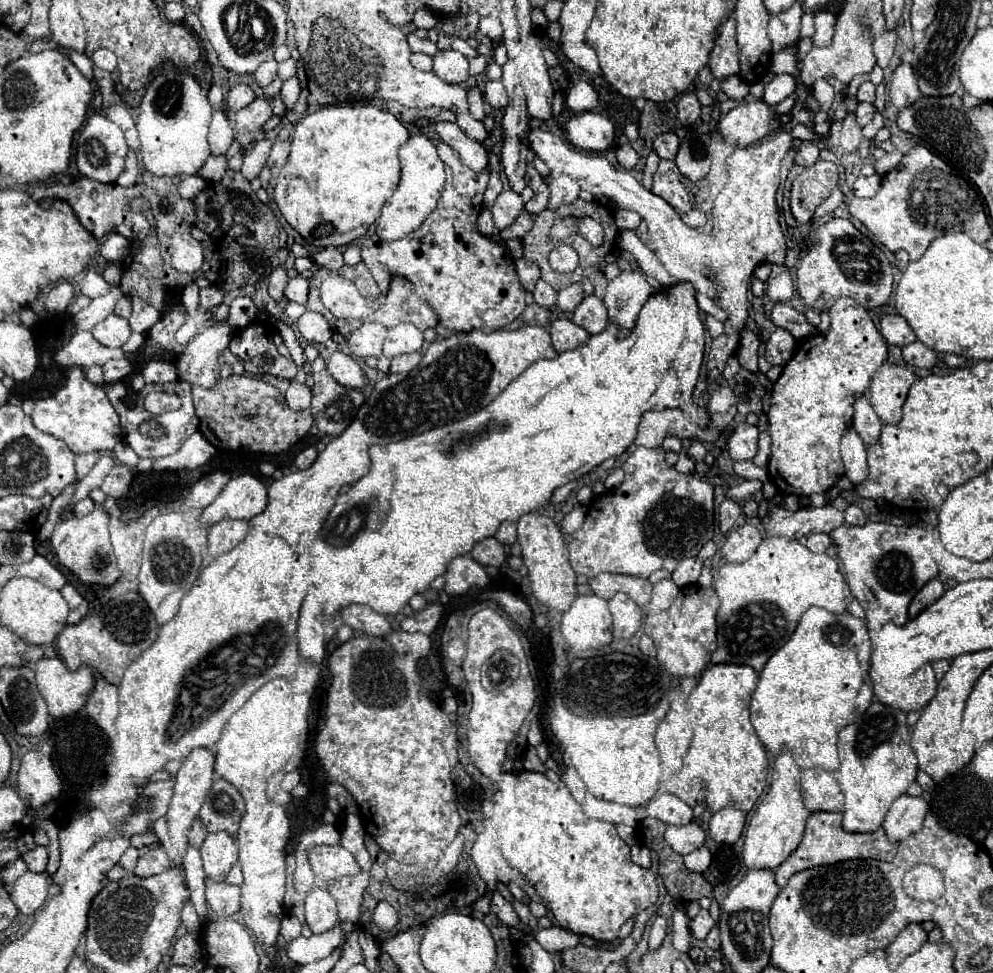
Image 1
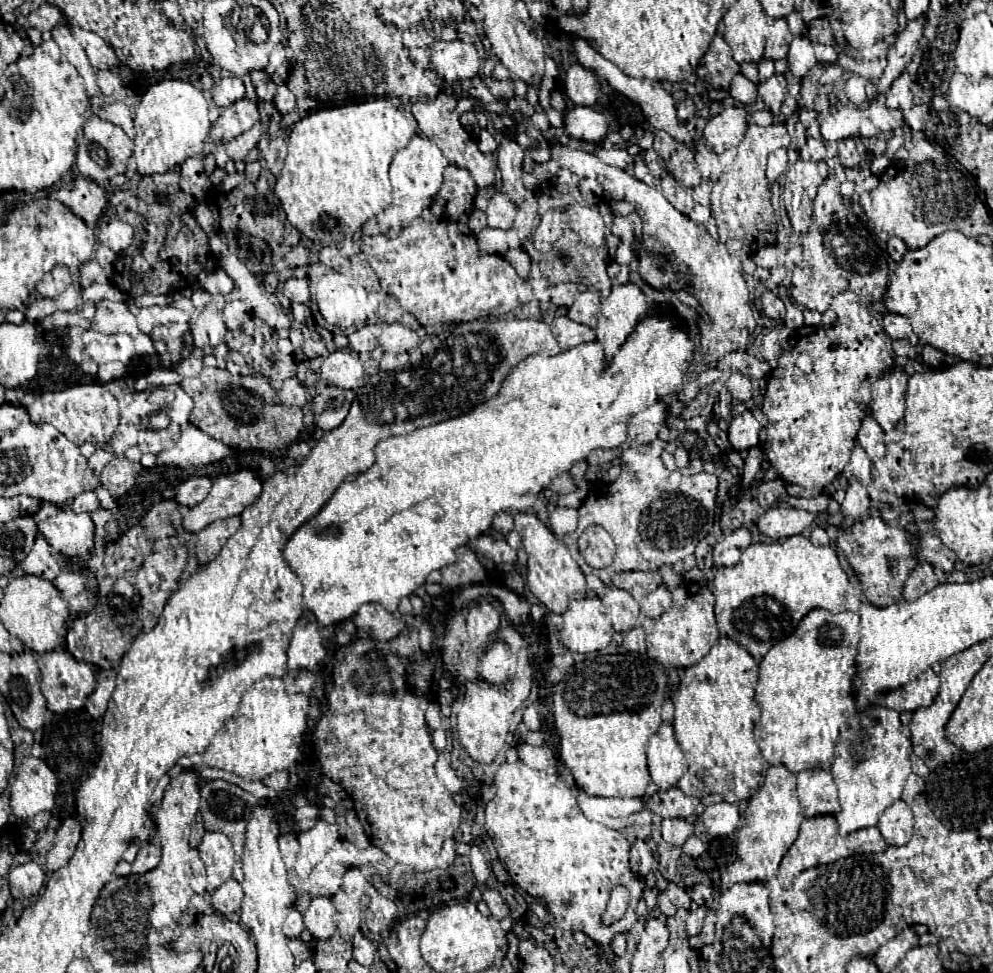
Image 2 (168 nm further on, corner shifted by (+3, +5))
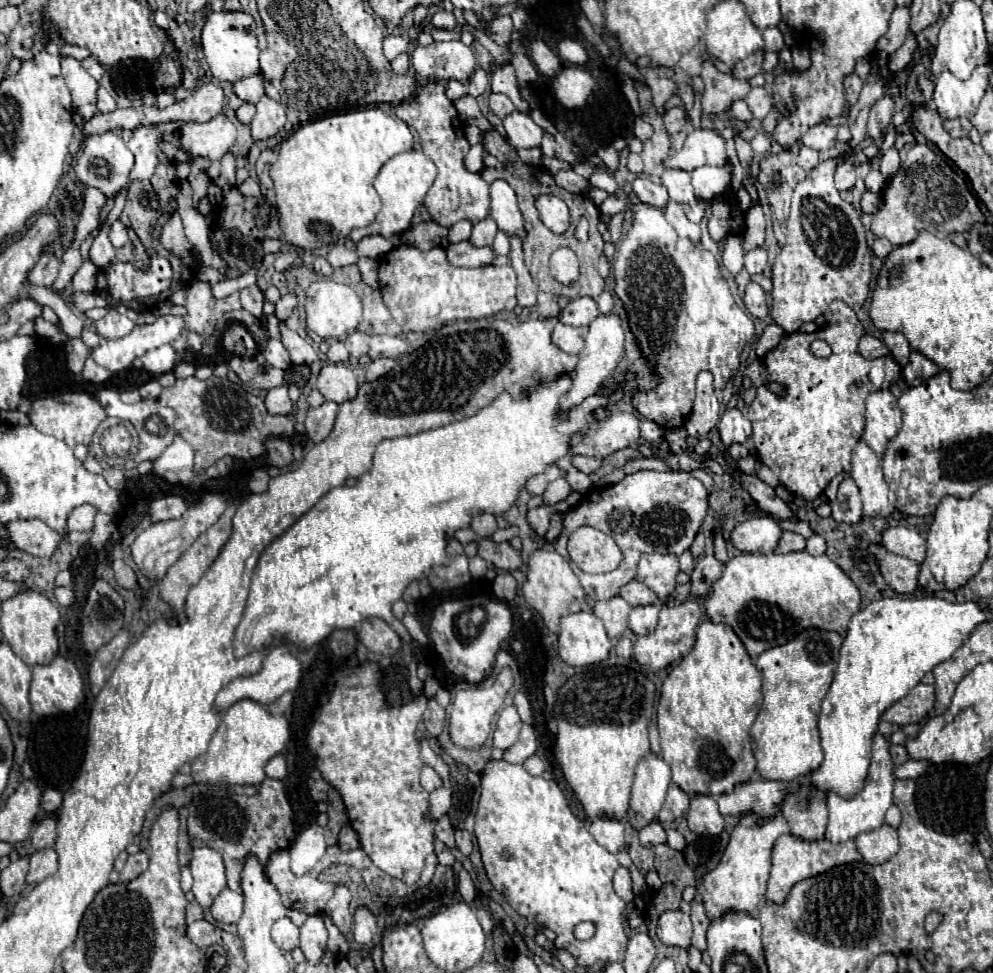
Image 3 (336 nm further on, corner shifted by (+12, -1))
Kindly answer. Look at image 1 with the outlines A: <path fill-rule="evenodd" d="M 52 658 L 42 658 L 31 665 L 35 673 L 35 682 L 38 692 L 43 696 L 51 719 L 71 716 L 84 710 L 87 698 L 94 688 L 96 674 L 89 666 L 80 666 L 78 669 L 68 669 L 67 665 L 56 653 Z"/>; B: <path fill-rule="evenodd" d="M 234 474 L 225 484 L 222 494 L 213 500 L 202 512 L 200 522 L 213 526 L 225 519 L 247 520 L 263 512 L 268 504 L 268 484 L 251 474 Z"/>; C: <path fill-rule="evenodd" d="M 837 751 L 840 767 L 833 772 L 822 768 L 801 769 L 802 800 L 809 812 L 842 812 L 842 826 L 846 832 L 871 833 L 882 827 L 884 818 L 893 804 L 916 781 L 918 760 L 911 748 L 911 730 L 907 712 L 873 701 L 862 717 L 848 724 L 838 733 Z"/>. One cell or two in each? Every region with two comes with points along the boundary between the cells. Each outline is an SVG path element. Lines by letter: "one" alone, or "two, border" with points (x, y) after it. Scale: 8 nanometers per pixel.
A: one
B: one
C: two, border (833, 772), (833, 776), (843, 795), (842, 811)

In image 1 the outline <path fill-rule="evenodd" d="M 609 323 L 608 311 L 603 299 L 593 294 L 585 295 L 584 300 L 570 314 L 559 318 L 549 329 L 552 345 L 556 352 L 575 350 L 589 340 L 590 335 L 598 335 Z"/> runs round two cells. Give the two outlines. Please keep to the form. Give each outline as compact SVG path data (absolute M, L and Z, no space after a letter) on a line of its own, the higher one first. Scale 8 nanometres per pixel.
M593 294L585 295L584 300L570 314L574 324L584 328L591 335L598 335L609 323L608 311L603 299Z
M570 316L553 321L549 331L552 345L559 353L575 350L575 348L585 344L591 335L584 328L574 324Z

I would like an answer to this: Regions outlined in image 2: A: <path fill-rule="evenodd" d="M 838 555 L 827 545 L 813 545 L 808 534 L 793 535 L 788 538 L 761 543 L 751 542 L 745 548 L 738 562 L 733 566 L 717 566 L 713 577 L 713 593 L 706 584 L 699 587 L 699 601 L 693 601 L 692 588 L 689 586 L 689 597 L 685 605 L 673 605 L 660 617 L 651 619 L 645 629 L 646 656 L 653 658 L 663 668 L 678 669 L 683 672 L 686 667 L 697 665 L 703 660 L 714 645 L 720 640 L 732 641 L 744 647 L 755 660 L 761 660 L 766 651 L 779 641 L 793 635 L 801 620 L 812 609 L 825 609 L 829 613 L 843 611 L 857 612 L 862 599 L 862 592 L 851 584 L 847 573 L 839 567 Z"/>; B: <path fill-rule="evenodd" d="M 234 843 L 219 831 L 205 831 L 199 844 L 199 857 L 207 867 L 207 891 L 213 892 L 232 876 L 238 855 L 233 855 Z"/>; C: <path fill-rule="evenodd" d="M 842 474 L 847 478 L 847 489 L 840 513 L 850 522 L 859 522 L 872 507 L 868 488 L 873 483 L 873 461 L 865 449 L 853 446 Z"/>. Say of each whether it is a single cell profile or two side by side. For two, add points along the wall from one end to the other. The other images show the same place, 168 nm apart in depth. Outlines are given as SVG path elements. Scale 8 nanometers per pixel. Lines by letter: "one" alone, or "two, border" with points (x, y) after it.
A: two, border (713, 593), (713, 615), (721, 638)
B: one
C: one

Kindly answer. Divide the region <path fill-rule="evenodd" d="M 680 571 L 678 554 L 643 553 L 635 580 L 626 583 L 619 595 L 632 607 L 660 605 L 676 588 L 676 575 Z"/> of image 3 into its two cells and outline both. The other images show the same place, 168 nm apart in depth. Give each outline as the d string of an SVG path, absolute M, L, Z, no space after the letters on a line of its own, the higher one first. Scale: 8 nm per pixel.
M643 553L638 561L635 580L640 581L656 593L660 601L665 601L677 586L676 575L680 572L679 556L675 553Z
M632 580L626 583L619 591L620 597L626 600L632 607L636 605L660 605L660 599L656 593L646 587L644 583Z

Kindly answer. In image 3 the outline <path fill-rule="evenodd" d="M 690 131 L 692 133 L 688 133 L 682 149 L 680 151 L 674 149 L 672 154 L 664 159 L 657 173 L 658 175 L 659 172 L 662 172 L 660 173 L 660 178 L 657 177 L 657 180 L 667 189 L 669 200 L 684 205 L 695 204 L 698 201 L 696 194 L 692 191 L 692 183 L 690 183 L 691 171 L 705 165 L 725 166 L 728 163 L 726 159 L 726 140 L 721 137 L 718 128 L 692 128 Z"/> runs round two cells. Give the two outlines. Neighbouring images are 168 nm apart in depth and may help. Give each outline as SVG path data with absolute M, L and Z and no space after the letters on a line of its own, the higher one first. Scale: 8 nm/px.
M692 128L690 131L692 133L688 133L682 149L674 149L661 167L691 172L705 165L725 166L728 163L726 140L721 137L718 128Z
M660 167L658 182L667 189L669 200L682 203L684 205L697 203L696 194L692 191L690 183L691 172L681 171L681 169L668 169Z

